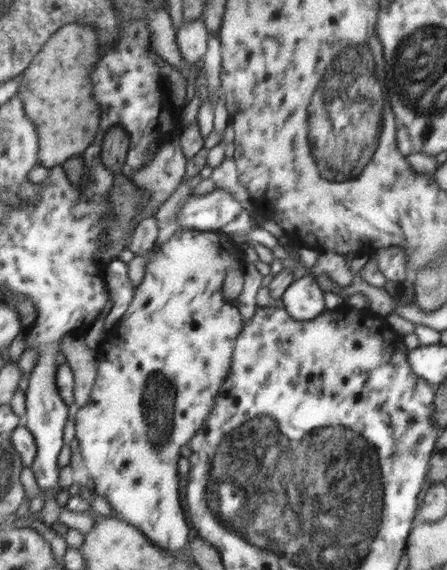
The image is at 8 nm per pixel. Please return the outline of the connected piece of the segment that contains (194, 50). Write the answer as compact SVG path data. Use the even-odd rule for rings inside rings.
M198 19L183 22L175 34L175 42L182 56L182 60L186 64L194 65L194 61L198 61L208 45L208 33L206 33L206 24Z

